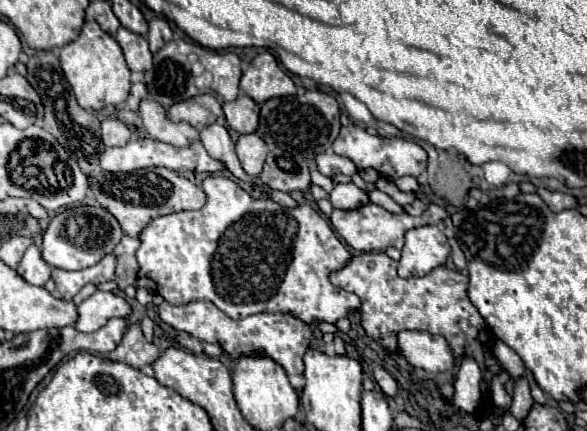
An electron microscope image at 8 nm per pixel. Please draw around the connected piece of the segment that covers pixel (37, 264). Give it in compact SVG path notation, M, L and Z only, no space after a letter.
M30 245L18 265L18 275L24 277L32 285L44 285L50 279L52 267L42 259L42 251L38 245Z

